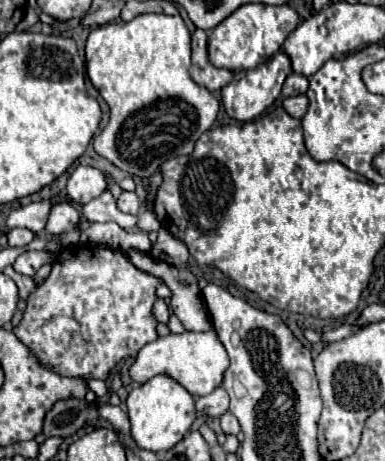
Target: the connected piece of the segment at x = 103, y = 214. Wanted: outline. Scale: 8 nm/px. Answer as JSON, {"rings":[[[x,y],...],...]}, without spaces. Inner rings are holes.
{"rings":[[[103,192],[99,198],[81,204],[81,210],[89,222],[117,222],[125,230],[131,230],[137,224],[135,216],[123,214],[115,208],[115,198],[111,196],[111,192]]]}

